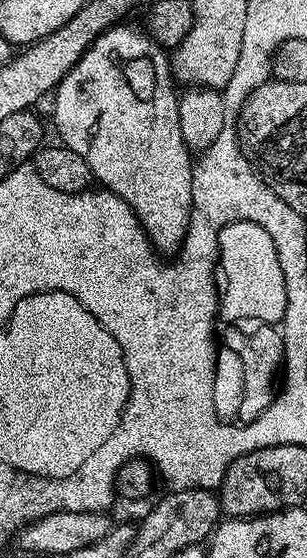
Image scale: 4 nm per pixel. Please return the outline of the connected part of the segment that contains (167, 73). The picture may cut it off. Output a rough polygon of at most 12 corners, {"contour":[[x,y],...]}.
{"contour":[[104,31],[52,96],[58,140],[154,248],[193,212],[166,48]]}

